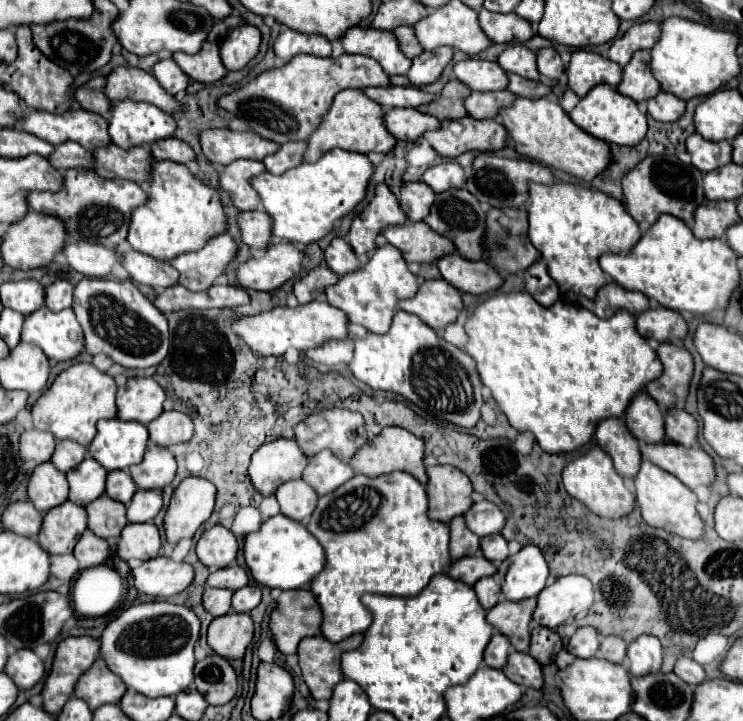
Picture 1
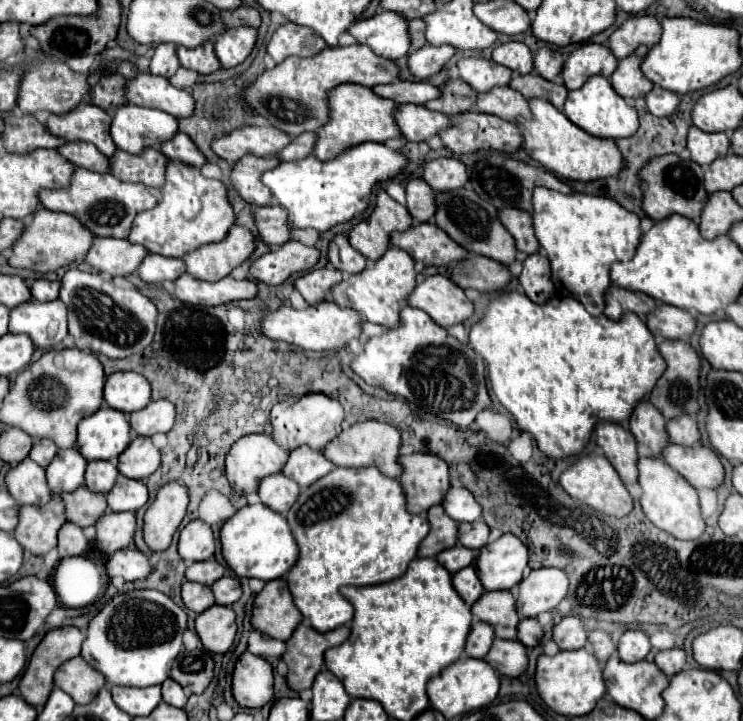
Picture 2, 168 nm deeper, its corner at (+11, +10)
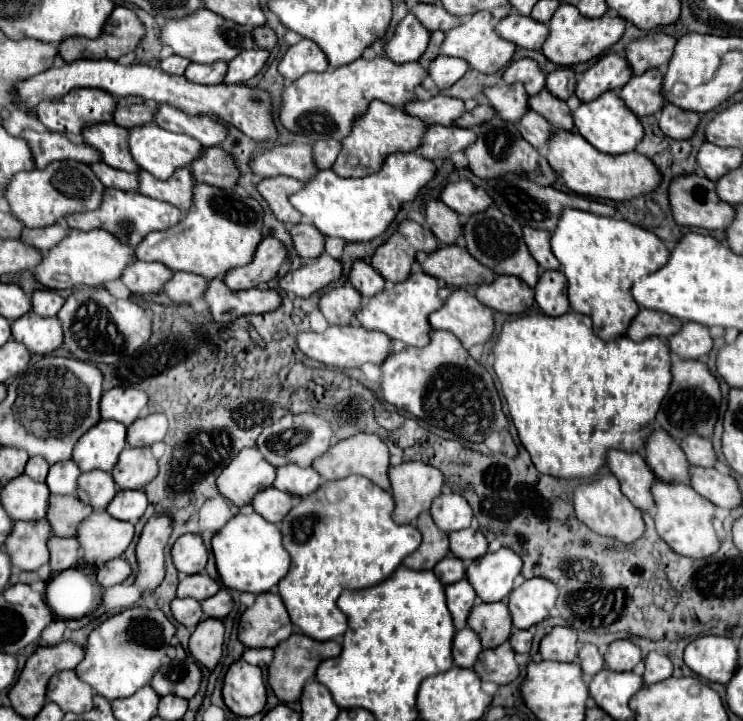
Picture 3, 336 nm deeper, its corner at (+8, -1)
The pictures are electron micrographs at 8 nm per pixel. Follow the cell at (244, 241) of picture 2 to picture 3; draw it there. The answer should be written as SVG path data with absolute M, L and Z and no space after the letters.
M264 237L258 243L252 261L244 267L234 267L234 269L226 271L222 281L232 291L252 289L258 283L266 283L272 277L276 277L284 263L288 263L288 255L286 255L284 245L280 241L276 241L274 237Z

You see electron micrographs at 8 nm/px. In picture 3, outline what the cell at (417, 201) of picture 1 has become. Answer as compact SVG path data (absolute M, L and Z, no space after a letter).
M428 201L426 203L426 225L434 233L434 237L450 245L456 241L460 235L460 223L458 223L458 213L448 209L442 201Z

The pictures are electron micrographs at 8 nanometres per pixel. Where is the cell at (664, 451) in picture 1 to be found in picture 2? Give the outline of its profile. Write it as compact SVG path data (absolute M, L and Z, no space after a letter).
M667 444L669 448L663 450L663 460L677 470L693 488L719 488L725 478L723 464L719 456L705 446L677 446L677 444Z

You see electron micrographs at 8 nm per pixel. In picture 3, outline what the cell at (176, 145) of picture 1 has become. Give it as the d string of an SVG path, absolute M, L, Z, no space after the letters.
M202 147L200 157L190 165L190 173L198 183L208 183L220 189L232 189L238 179L232 159L228 159L220 147Z

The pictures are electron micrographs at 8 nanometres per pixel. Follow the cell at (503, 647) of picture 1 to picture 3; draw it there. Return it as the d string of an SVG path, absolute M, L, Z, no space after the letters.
M470 627L460 629L456 633L452 653L454 653L454 663L458 667L474 667L474 663L478 661L478 655L482 653L480 637L476 637L476 633Z

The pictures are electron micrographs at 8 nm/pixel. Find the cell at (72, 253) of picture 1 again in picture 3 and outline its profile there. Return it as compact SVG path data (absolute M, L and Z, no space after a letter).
M134 259L120 275L120 281L136 295L146 295L160 291L160 287L168 281L168 275L172 271L160 263L146 263L140 259Z

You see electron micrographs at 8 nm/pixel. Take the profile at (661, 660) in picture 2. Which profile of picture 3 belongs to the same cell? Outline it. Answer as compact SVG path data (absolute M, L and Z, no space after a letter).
M652 651L646 657L646 673L644 673L644 685L654 685L660 683L668 677L672 677L674 665L666 653L656 653Z

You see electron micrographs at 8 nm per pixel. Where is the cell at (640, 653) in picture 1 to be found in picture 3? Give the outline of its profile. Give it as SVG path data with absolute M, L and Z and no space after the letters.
M630 639L614 641L604 653L604 659L612 671L632 671L642 661L642 649Z

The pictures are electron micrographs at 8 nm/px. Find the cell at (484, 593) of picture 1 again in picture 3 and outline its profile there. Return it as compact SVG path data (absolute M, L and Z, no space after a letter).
M462 579L460 583L452 583L446 587L446 601L456 627L458 629L468 627L468 615L476 605L476 591L468 583L468 579Z

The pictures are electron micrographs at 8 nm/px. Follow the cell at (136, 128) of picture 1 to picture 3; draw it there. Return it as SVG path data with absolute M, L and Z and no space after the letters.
M156 123L128 129L128 147L138 167L142 167L144 171L152 173L158 179L168 179L172 171L176 171L178 167L188 167L202 149L202 145L196 139L182 133L170 133L162 127L156 127Z

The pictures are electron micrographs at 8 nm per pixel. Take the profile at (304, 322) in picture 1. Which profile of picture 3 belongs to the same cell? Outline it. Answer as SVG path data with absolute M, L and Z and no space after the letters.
M332 325L324 333L312 333L312 331L302 331L296 335L296 347L310 359L320 361L324 365L332 367L342 367L342 369L352 369L360 367L364 363L374 363L380 365L384 357L388 357L388 345L390 339L380 333L380 331L368 331L360 325Z

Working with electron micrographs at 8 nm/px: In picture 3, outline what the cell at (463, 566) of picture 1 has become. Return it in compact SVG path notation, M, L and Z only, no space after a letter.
M446 557L434 567L434 573L444 585L450 585L450 583L456 583L456 581L464 579L466 565L464 565L464 561L460 561L456 557Z

